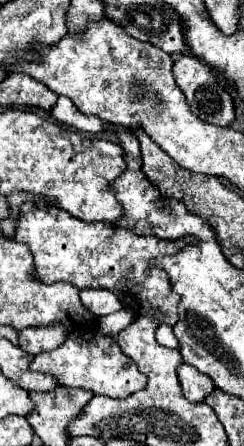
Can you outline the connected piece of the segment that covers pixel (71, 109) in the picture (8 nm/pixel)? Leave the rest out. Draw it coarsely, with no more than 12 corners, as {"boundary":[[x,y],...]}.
{"boundary":[[60,97],[52,117],[78,131],[104,131],[104,121],[76,109],[68,97]]}

